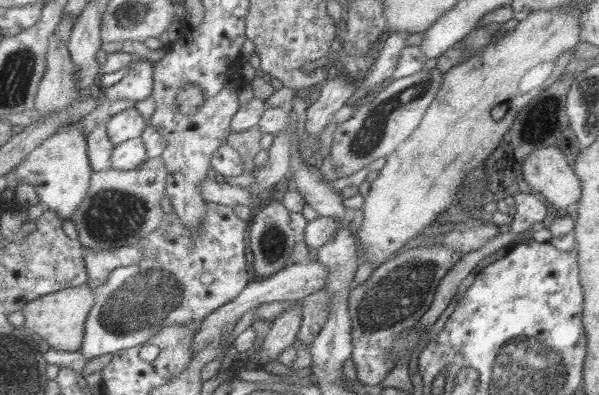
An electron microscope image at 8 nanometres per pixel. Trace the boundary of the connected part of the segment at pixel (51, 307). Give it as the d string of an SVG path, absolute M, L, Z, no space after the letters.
M88 285L70 287L69 289L50 293L45 297L32 301L22 309L25 317L25 329L37 338L43 338L51 349L58 351L78 351L83 346L86 336L86 323L91 310L97 301L97 295Z

